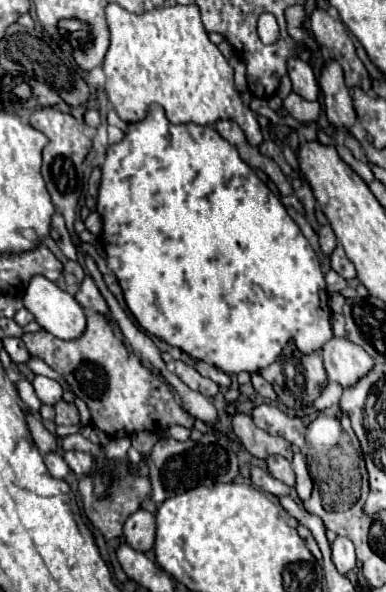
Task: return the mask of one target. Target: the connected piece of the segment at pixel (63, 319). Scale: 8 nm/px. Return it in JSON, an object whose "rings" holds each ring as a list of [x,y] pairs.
{"rings":[[[34,275],[24,293],[24,307],[58,339],[76,339],[86,329],[86,315],[72,295],[44,275]]]}

